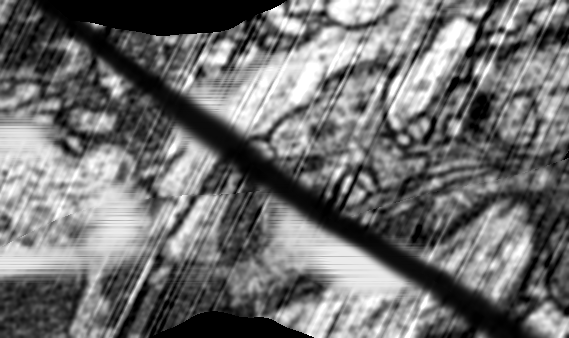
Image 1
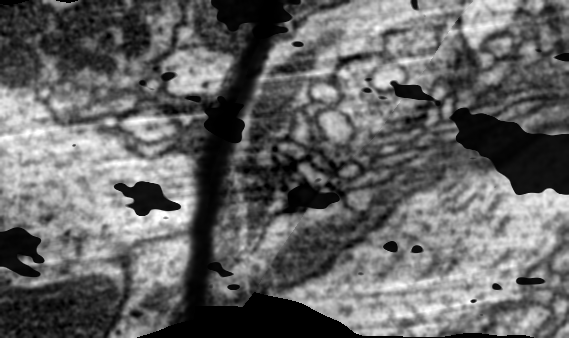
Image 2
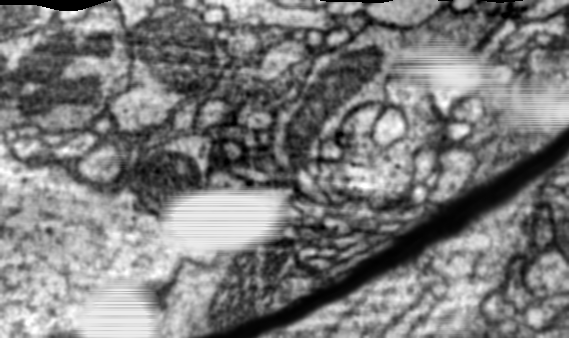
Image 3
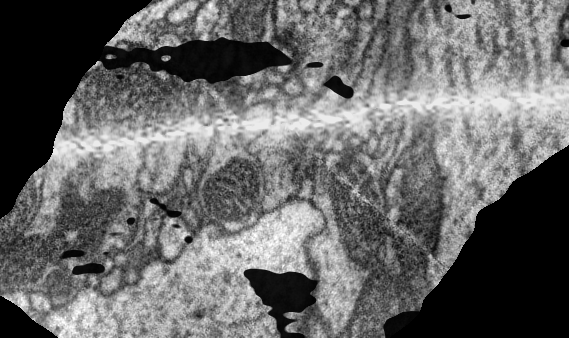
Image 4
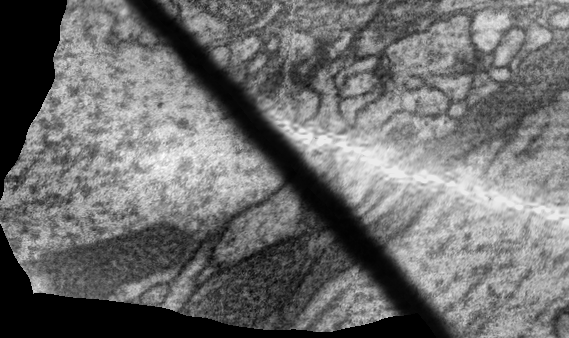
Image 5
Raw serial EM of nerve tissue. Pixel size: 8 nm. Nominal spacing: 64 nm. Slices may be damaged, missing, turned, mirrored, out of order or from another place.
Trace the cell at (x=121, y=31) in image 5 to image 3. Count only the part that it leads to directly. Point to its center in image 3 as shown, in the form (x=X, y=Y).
(x=25, y=148)

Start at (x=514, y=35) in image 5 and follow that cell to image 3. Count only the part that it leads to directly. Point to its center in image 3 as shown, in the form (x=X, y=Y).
(x=472, y=110)

